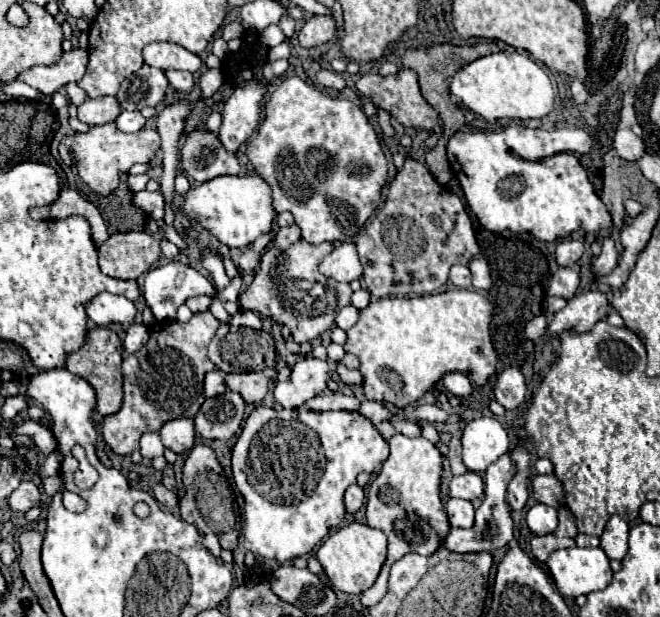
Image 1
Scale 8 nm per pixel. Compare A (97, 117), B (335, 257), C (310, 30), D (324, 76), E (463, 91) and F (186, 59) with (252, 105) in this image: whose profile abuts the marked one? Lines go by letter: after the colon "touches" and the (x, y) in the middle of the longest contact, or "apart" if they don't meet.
A: apart
B: apart
C: apart
D: apart
E: apart
F: apart

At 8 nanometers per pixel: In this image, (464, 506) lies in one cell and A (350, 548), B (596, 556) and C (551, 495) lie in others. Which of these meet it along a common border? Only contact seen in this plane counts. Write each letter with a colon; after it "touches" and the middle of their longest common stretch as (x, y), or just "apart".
A: apart
B: apart
C: apart

